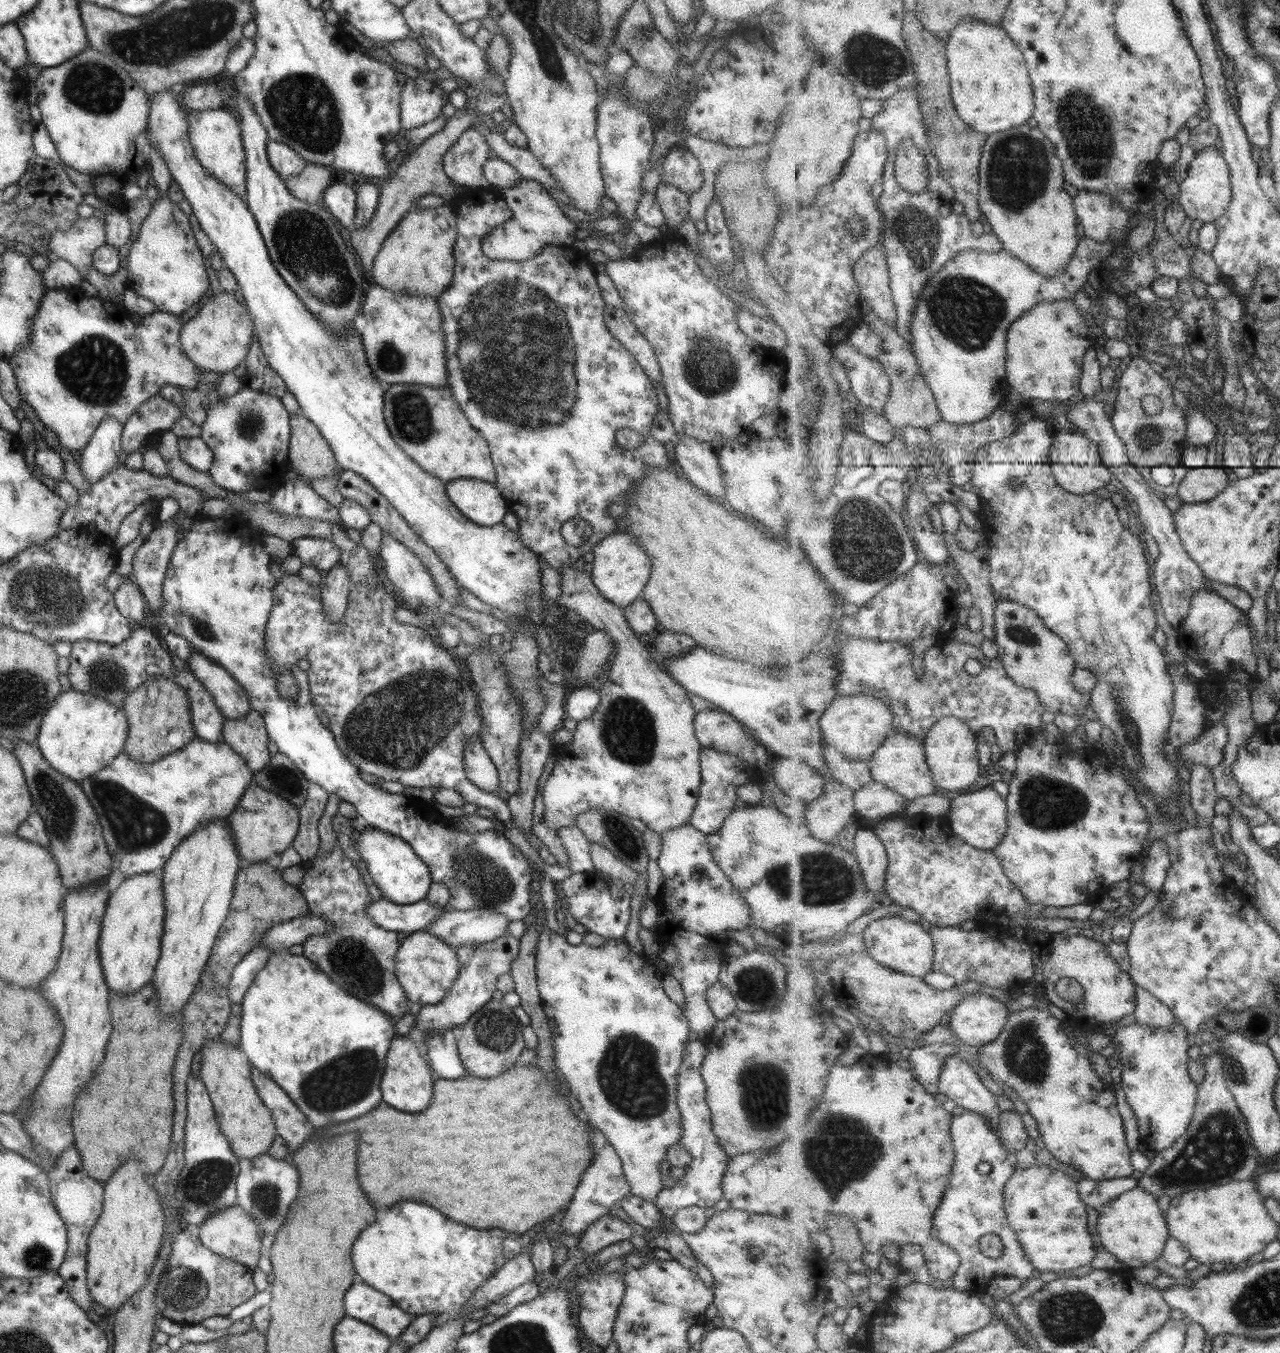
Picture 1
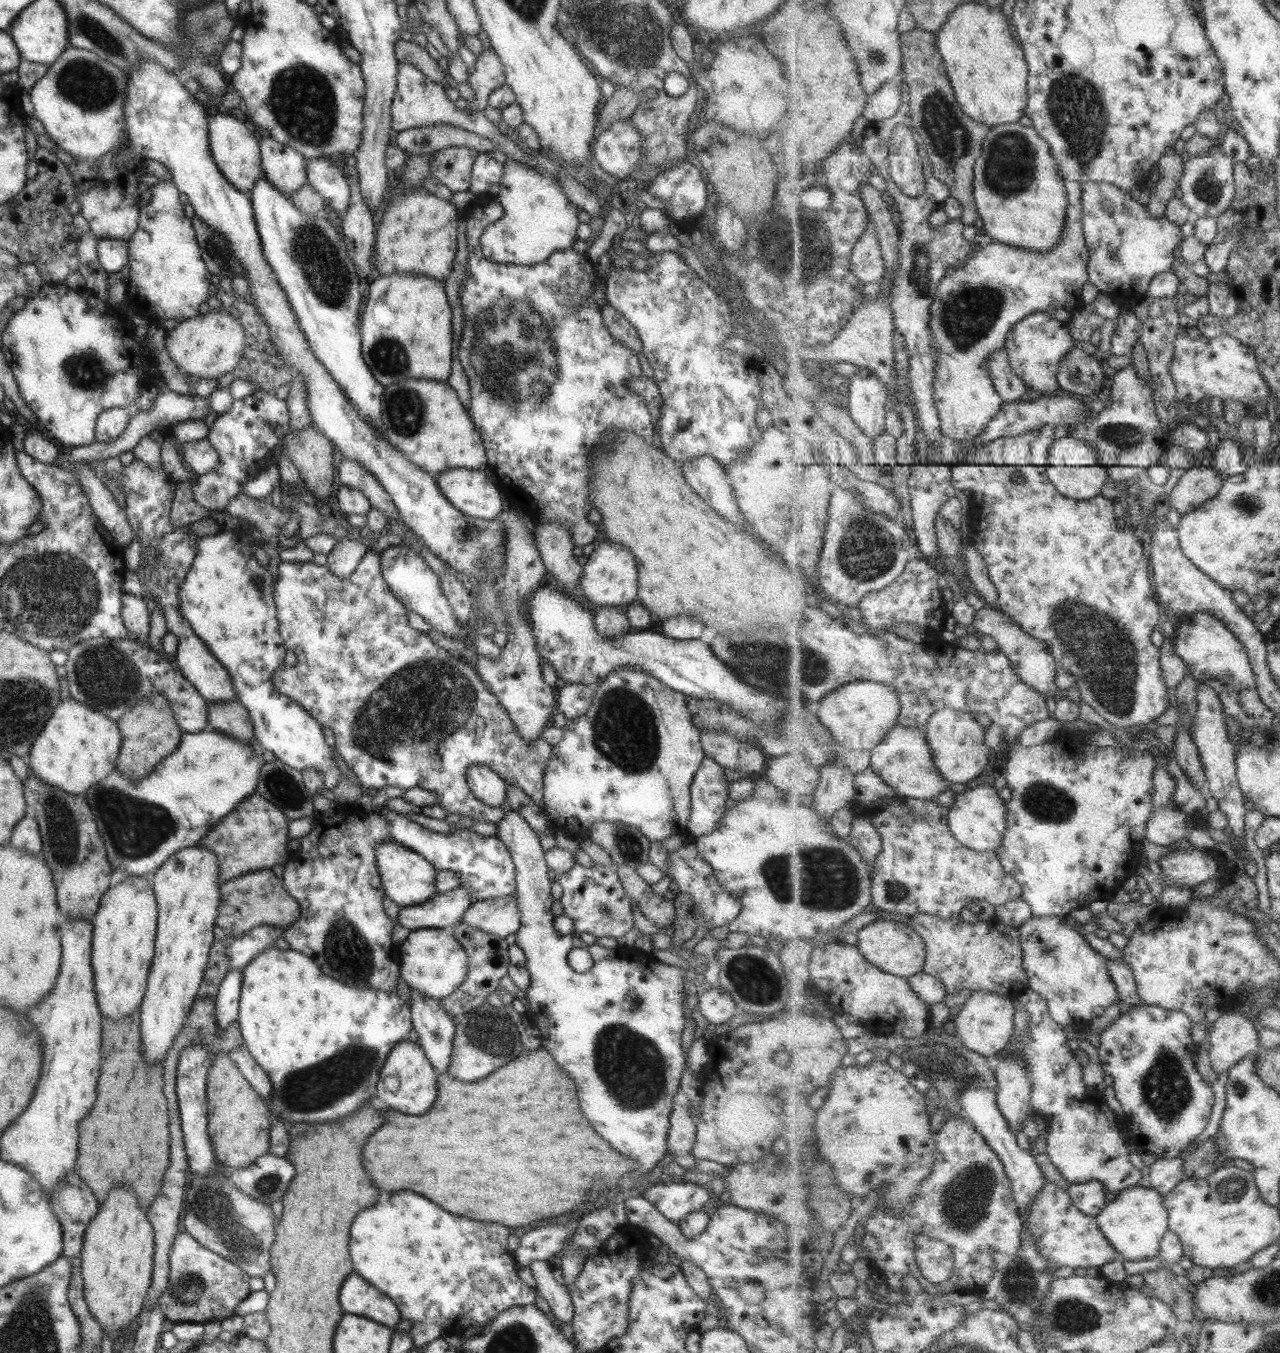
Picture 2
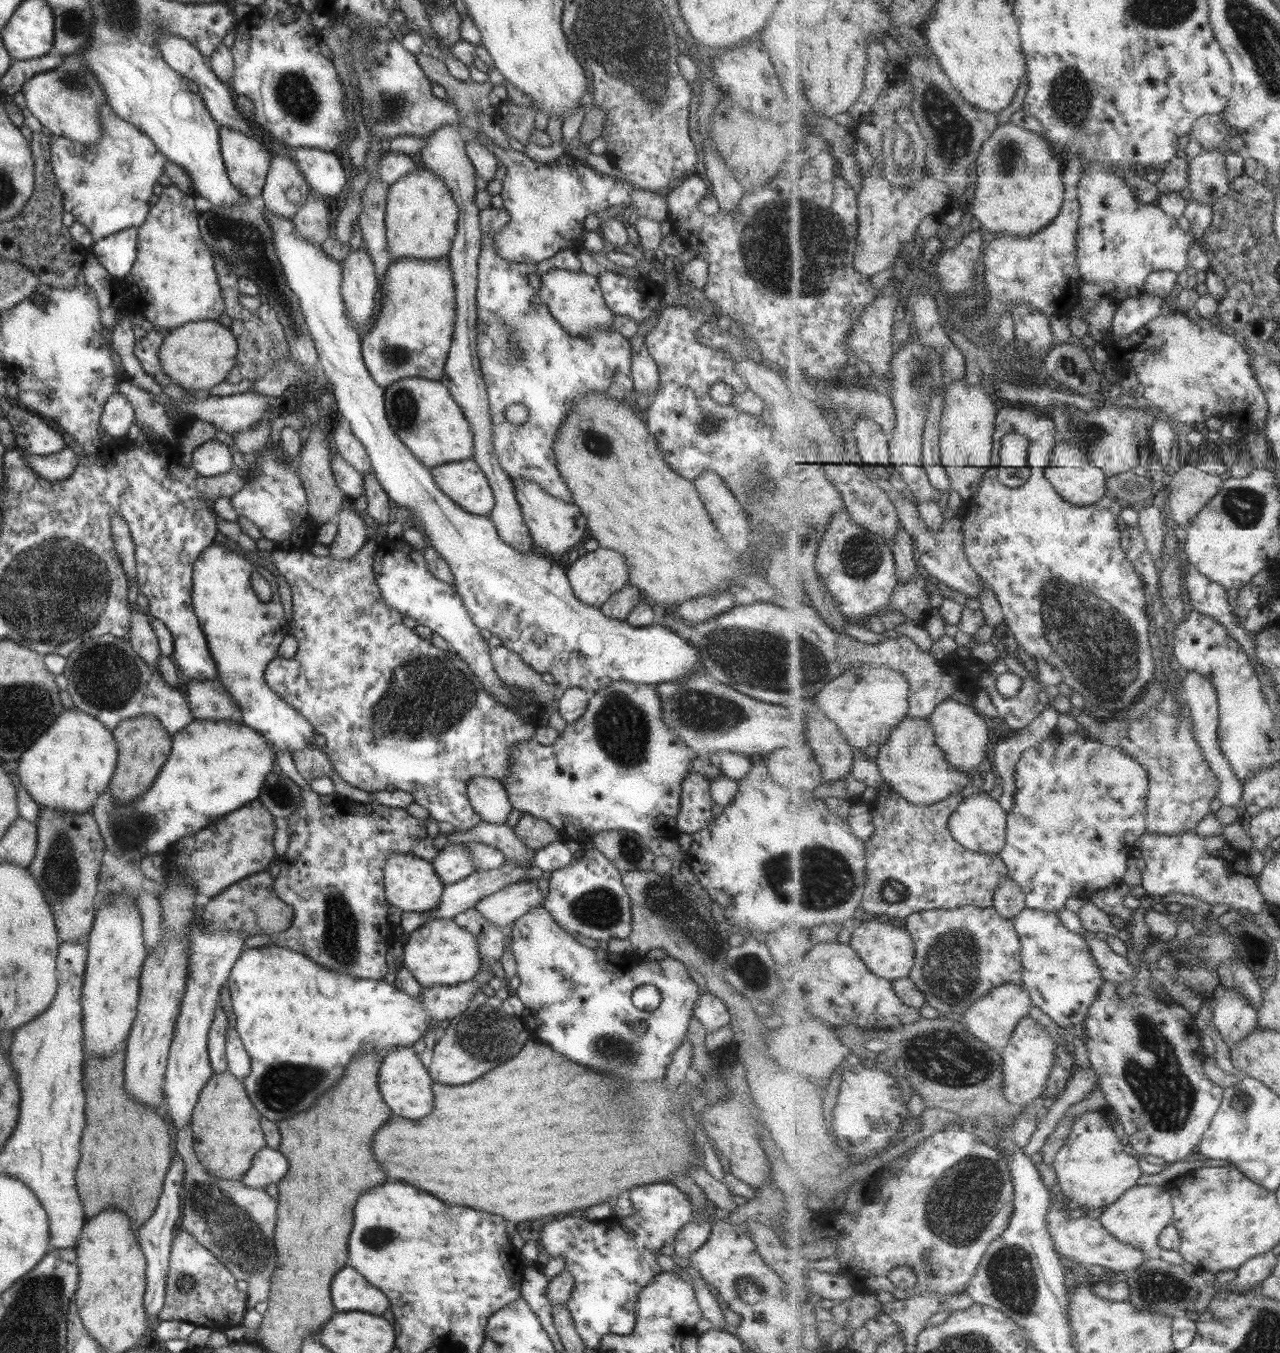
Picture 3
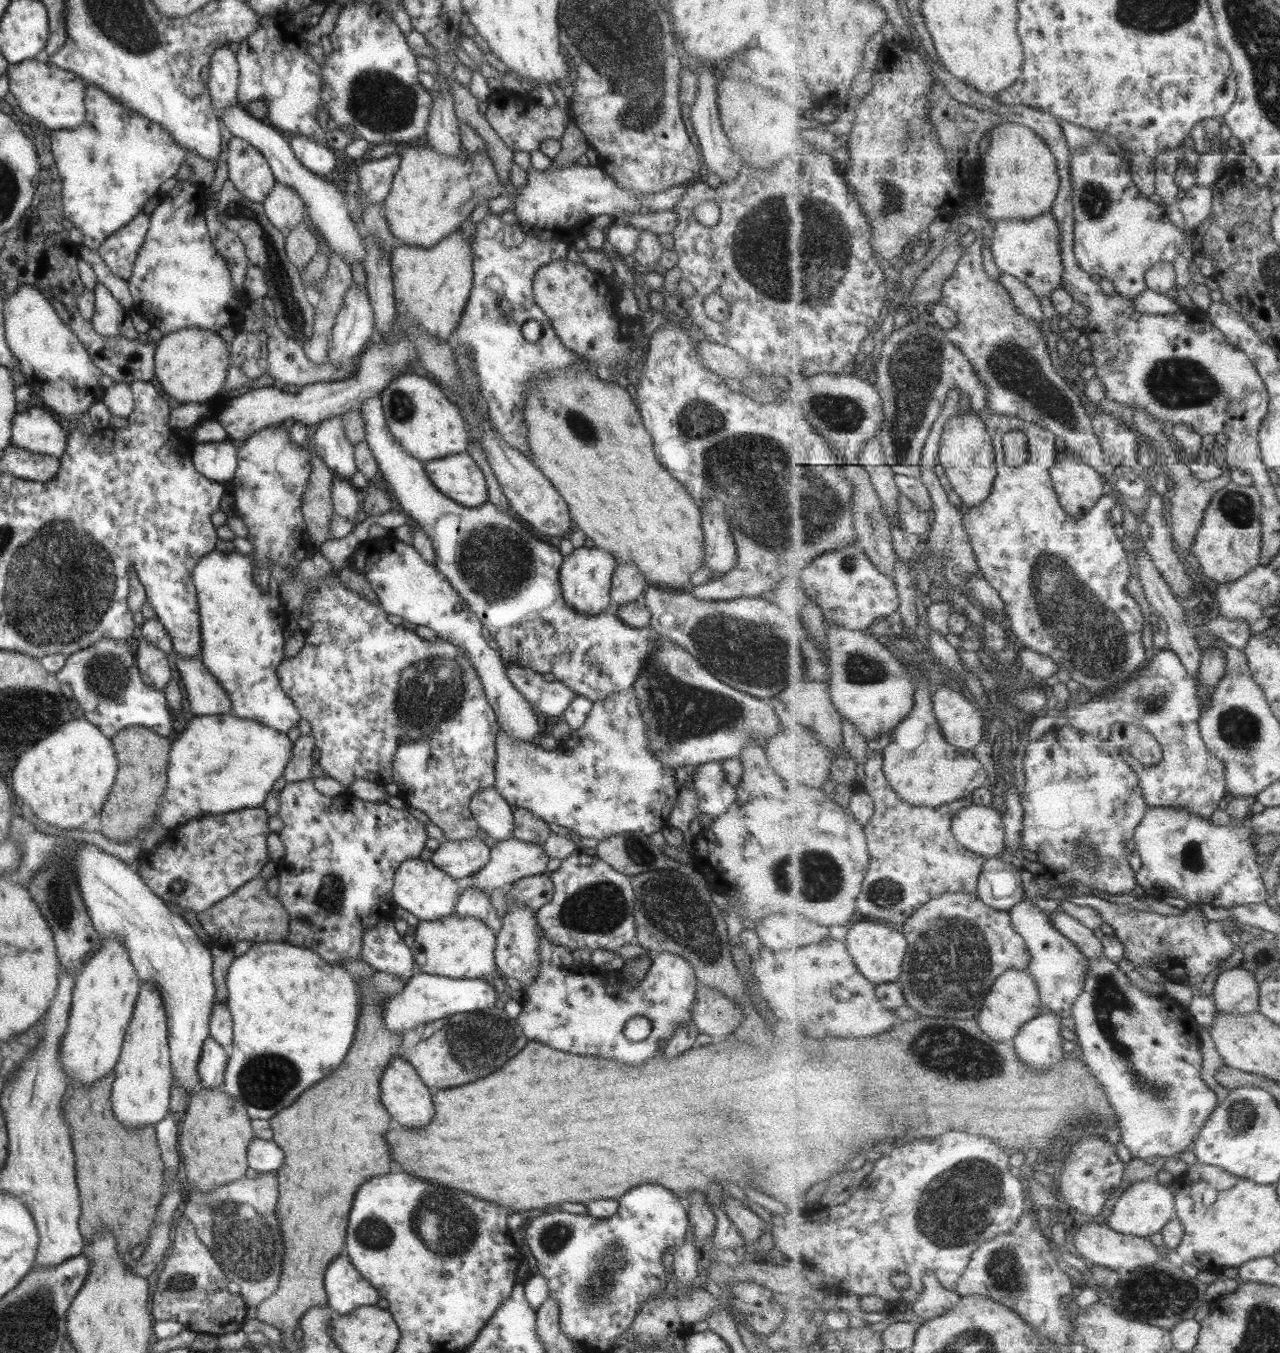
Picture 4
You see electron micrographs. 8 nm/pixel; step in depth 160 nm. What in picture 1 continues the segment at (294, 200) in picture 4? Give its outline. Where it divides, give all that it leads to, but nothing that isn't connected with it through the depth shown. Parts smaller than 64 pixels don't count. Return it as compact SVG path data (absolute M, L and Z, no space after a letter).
M267 139L266 154L270 167L282 181L290 176L297 176L306 165L306 161L291 148L271 139Z

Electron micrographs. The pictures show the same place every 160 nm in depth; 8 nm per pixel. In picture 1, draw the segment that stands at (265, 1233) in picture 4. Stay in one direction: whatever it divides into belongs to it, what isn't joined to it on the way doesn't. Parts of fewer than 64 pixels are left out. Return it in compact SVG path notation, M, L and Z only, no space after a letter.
M237 1203L231 1206L216 1210L214 1213L207 1215L192 1231L197 1235L199 1242L213 1251L213 1254L230 1258L243 1266L250 1269L257 1266L257 1260L266 1252L261 1248L260 1226L247 1214Z

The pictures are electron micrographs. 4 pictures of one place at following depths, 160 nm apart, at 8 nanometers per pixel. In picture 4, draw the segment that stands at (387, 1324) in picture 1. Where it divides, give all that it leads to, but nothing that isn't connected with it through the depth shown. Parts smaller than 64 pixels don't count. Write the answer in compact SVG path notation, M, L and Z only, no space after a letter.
M341 1253L324 1270L326 1305L333 1314L347 1315L360 1306L375 1305L377 1291L354 1269L347 1255Z

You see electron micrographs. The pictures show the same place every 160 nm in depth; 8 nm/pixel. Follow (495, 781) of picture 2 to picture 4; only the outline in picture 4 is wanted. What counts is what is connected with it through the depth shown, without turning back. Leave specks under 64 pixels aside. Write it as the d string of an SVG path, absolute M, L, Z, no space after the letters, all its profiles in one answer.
M493 787L476 792L469 801L471 816L479 830L496 842L511 838L512 809Z

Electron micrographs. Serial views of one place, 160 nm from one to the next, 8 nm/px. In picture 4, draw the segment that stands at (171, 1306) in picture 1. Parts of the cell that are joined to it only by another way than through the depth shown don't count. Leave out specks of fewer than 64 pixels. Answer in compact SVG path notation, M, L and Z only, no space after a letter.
M183 1216L176 1222L168 1251L151 1296L152 1319L173 1320L197 1334L219 1336L240 1330L246 1319L247 1306L238 1293L227 1291L226 1276L209 1249L197 1238L193 1225Z

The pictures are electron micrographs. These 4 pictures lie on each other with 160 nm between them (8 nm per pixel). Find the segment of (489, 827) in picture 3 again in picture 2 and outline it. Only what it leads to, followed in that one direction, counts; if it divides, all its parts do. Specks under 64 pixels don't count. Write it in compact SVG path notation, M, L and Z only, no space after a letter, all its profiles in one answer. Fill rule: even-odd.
M511 810L502 815L501 820L495 825L495 837L501 840L501 843L505 845L509 852L513 867L515 868L515 890L514 896L516 897L517 908L520 914L519 926L515 931L515 940L513 947L521 949L525 959L525 969L529 974L529 984L522 994L522 999L525 1003L525 1012L529 1025L539 1030L540 1046L543 1047L550 1056L553 1056L553 1060L573 1078L579 1094L579 1108L583 1112L583 1116L591 1122L591 1126L597 1130L597 1134L601 1138L605 1138L613 1148L617 1148L617 1152L630 1158L631 1161L636 1162L638 1165L635 1170L632 1170L629 1174L624 1174L621 1177L620 1182L616 1190L624 1190L630 1188L633 1182L637 1181L641 1176L645 1175L648 1170L651 1170L657 1161L659 1161L666 1152L666 1134L669 1128L669 1111L672 1105L673 1095L676 1094L679 1088L679 1081L683 1079L682 1072L686 1064L683 1057L683 1051L681 1051L681 1032L683 1032L683 1026L685 1026L685 1016L683 1015L684 1005L684 992L683 992L683 976L684 968L670 966L665 962L660 962L654 959L650 953L641 953L640 950L635 948L626 948L622 944L618 944L616 948L599 948L596 943L592 945L583 945L578 935L568 934L560 935L553 927L554 916L550 912L550 906L552 904L552 896L549 893L549 887L551 883L549 876L547 876L547 866L544 862L544 851L541 849L539 843L539 836L535 831L524 821L524 818L517 812ZM572 948L584 948L589 953L592 960L592 965L587 972L583 974L577 974L573 972L567 964L567 953Z

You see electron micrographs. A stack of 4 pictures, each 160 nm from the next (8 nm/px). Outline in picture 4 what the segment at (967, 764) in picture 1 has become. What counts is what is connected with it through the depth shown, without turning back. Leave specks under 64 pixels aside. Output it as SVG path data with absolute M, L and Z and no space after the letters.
M946 685L934 689L933 711L947 740L964 751L973 751L984 739L983 715L972 698Z

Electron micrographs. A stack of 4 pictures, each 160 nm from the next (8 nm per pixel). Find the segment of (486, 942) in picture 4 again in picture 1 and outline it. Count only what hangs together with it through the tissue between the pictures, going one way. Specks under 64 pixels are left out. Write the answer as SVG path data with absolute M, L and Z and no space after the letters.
M425 930L407 934L394 956L395 977L407 999L422 1006L432 1005L448 993L459 974L459 961L454 949Z

